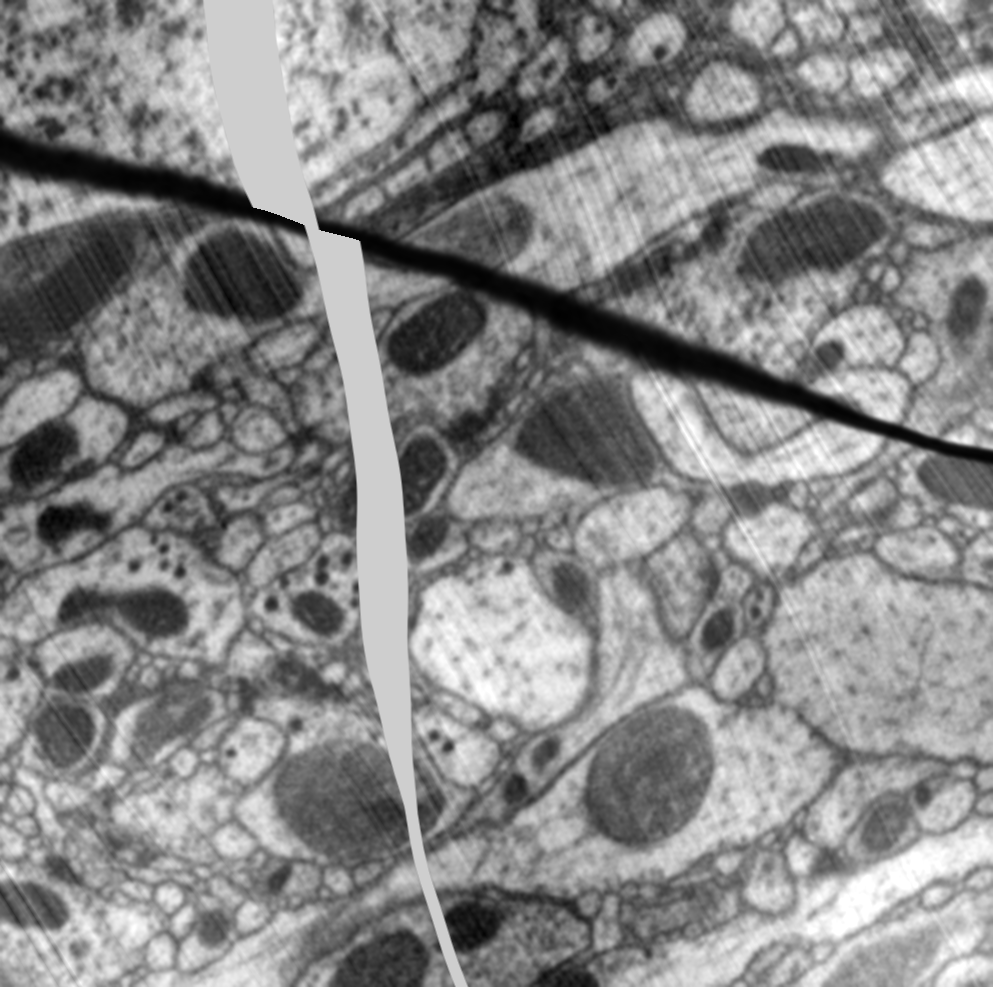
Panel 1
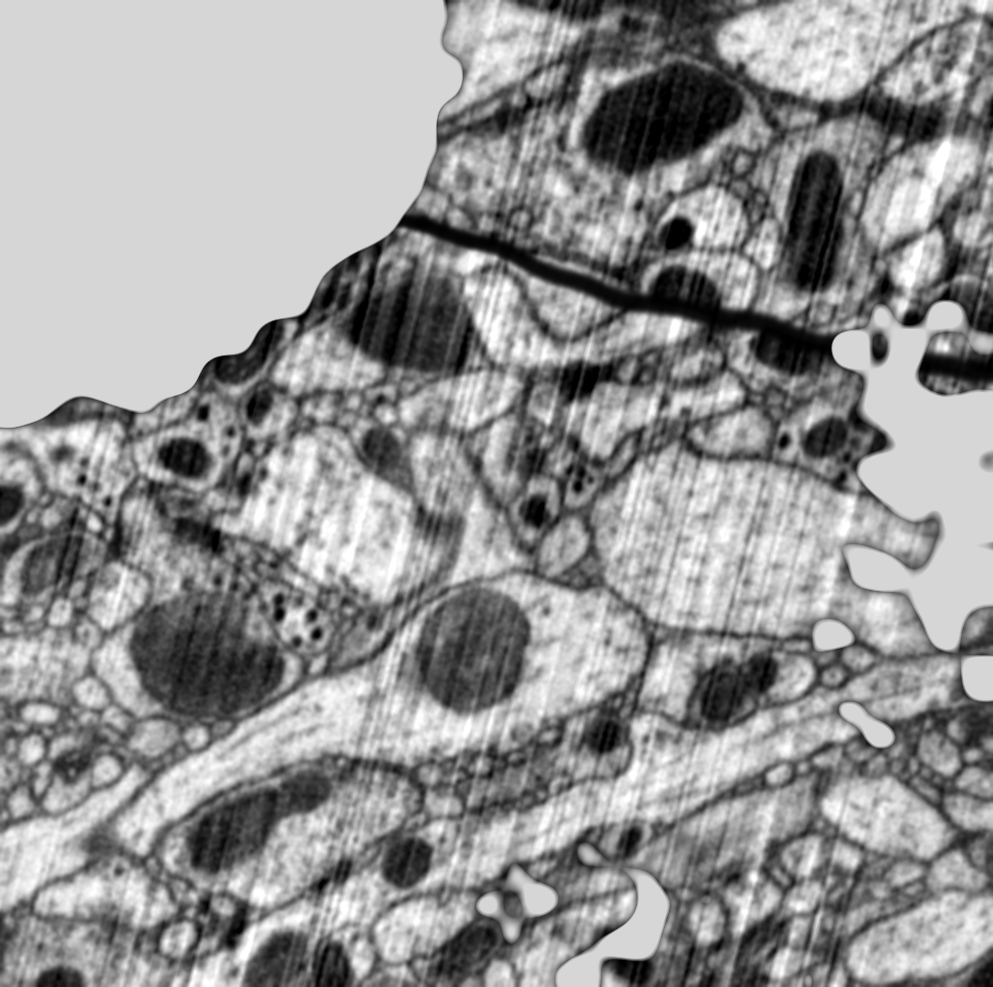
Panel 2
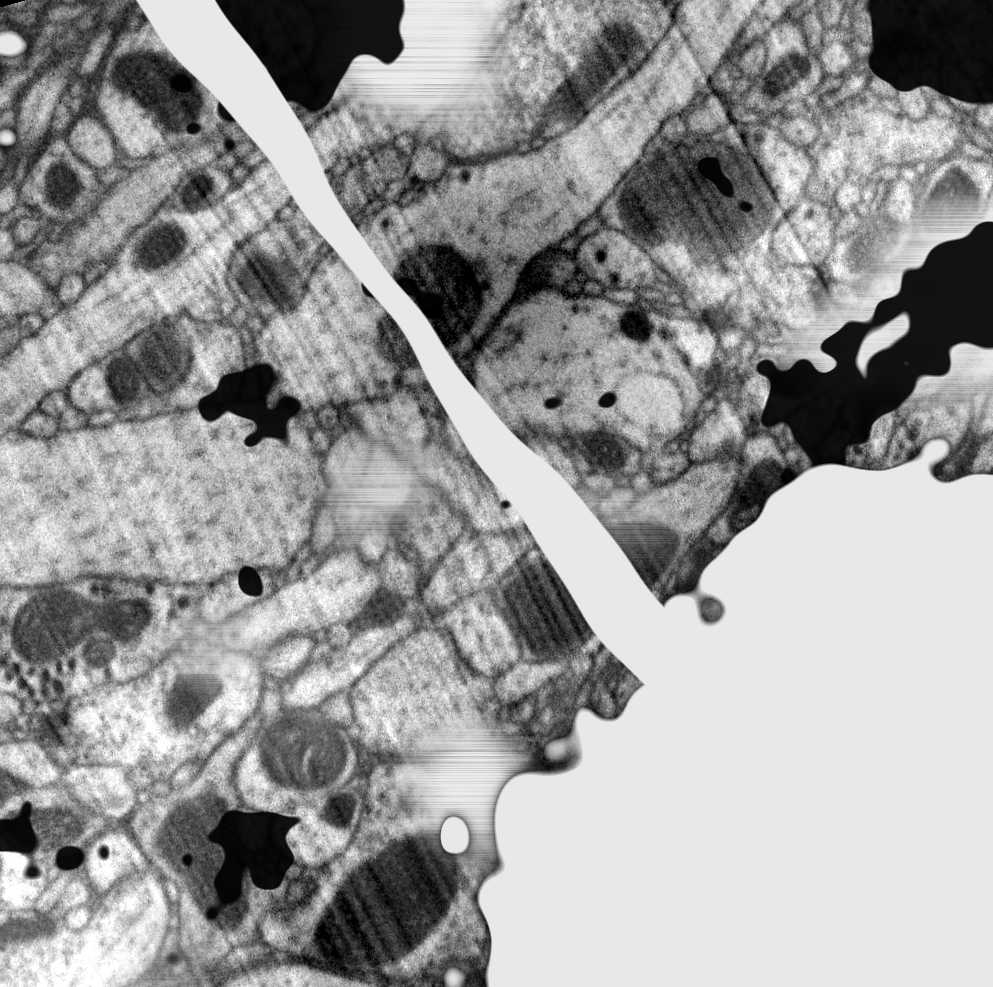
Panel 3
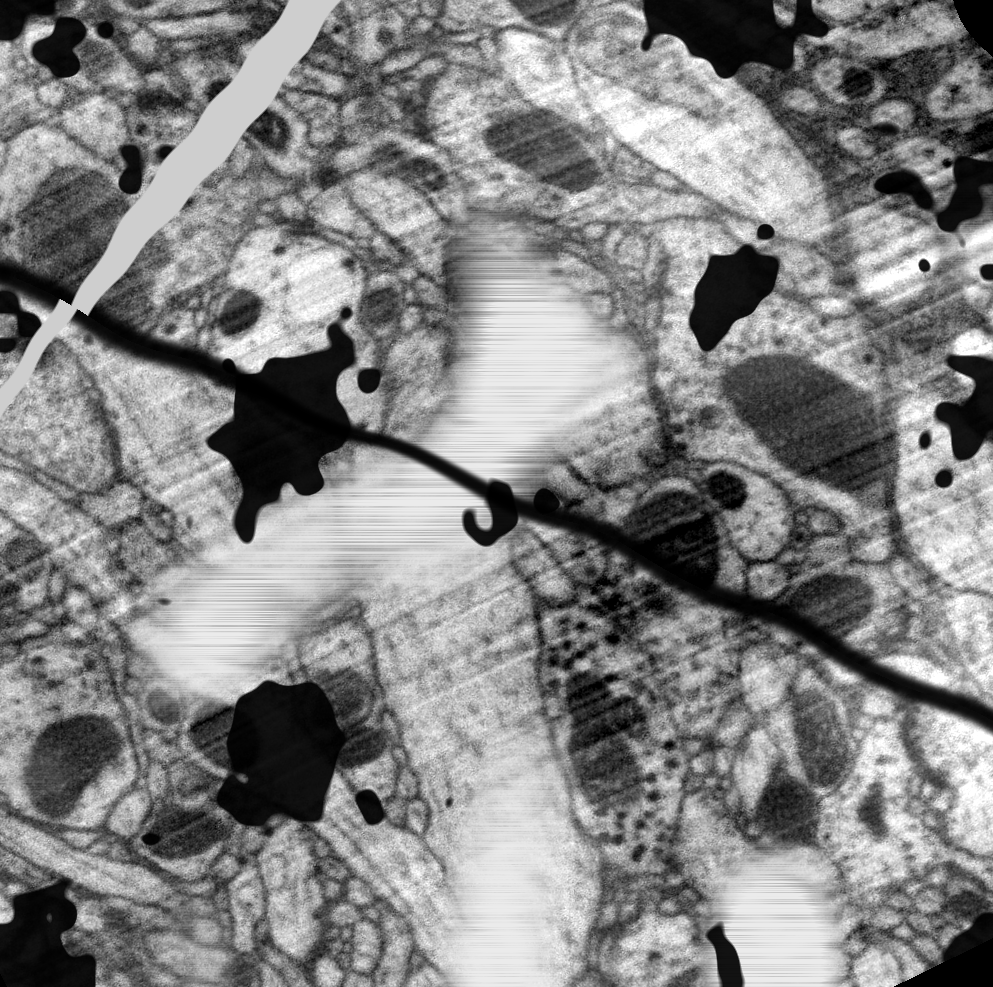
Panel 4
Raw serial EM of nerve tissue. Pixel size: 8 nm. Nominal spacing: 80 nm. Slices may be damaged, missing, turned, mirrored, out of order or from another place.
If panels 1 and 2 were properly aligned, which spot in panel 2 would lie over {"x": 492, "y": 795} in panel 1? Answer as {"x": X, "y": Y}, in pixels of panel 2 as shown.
{"x": 331, "y": 658}

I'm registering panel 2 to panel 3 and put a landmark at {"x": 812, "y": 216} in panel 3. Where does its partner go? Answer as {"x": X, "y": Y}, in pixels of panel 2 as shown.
{"x": 99, "y": 608}

